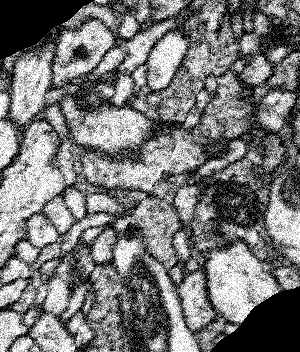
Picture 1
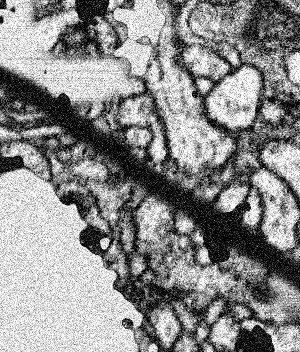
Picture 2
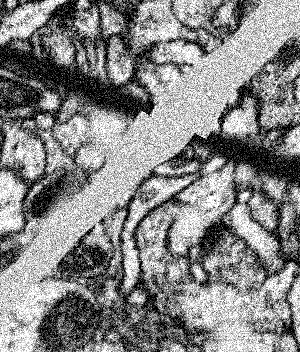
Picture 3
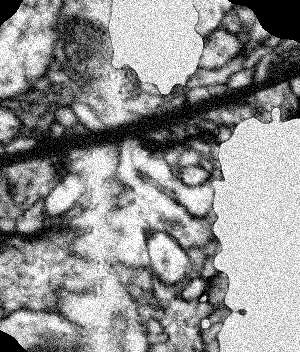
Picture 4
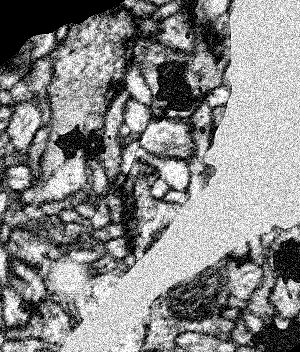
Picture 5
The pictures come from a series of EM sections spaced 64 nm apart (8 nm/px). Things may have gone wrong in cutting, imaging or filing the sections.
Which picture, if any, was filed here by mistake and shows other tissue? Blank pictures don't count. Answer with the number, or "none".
none

